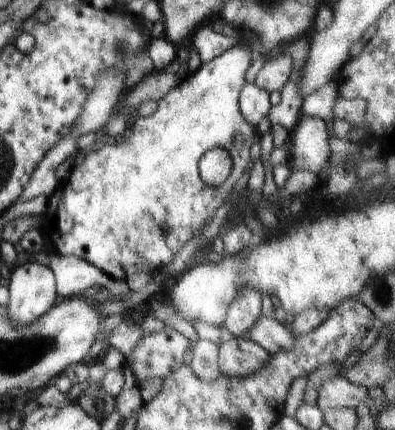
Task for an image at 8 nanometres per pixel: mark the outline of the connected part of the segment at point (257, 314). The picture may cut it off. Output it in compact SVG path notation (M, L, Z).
M244 287L230 303L224 317L224 326L234 337L246 338L248 329L262 316L261 293L252 287Z

